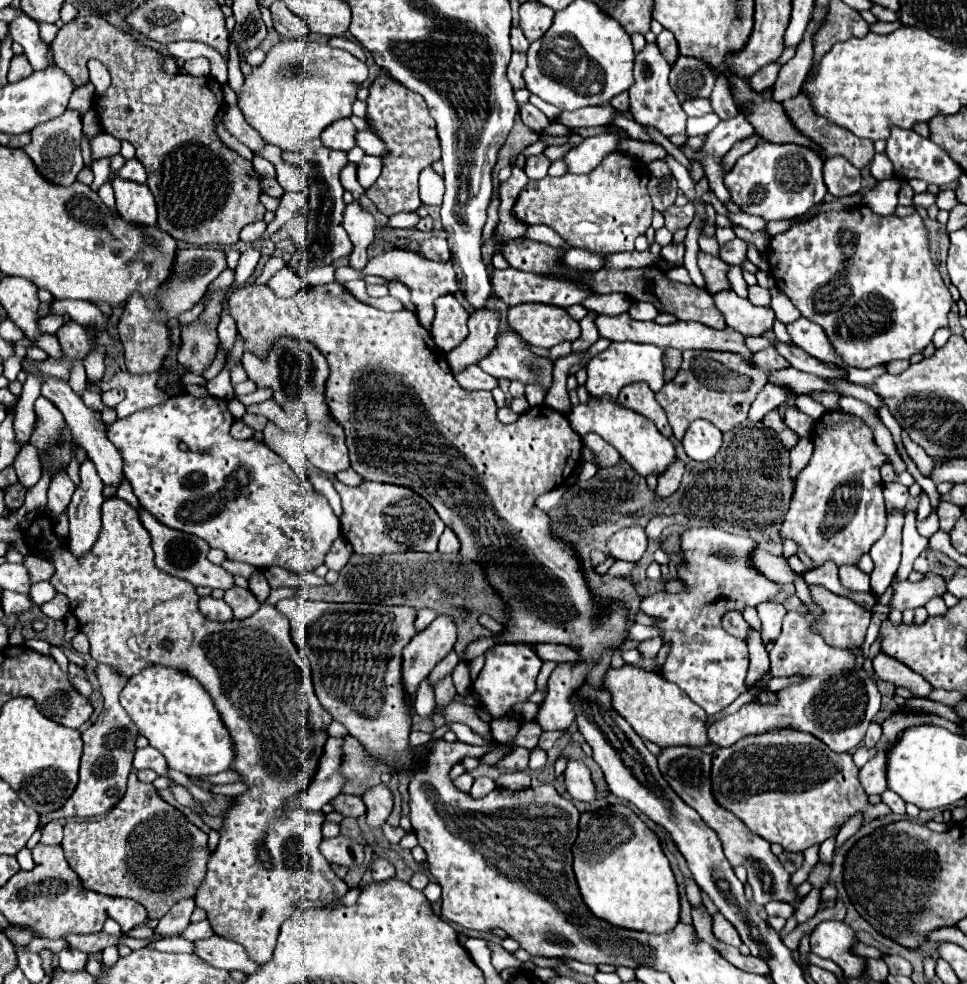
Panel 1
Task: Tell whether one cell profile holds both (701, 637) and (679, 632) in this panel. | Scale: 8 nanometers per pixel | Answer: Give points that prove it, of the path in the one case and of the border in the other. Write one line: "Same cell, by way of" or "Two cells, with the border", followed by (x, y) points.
Same cell, by way of (689, 639)

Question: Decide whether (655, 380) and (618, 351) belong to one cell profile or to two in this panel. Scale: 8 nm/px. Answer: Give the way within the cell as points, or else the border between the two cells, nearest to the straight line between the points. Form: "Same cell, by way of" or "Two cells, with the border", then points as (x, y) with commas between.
Same cell, by way of (638, 363)

